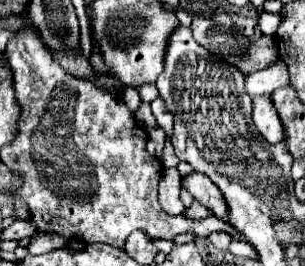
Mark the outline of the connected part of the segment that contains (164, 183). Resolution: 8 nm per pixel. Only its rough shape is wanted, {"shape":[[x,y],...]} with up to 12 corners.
{"shape":[[177,167],[163,169],[159,203],[171,215],[185,211]]}

